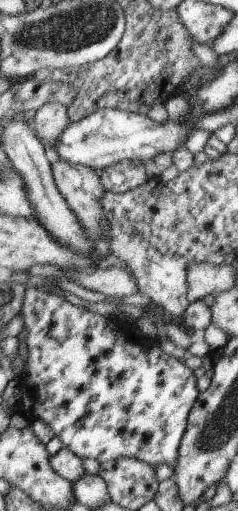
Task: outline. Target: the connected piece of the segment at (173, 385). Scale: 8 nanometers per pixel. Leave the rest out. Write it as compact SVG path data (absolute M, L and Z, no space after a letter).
M26 287L22 296L22 303L18 313L23 321L23 328L27 331L25 335L25 344L27 344L27 359L25 359L25 373L23 383L25 387L18 386L20 408L29 408L31 417L29 421L41 421L47 425L54 437L57 437L61 442L61 446L73 453L81 460L94 460L98 464L115 462L120 458L130 458L144 462L147 466L155 469L157 466L165 465L175 470L178 459L178 450L180 440L183 438L185 427L188 422L188 414L192 409L194 402L200 395L196 389L196 379L192 371L185 367L184 363L180 363L177 359L165 355L158 347L158 342L155 339L143 336L137 328L137 324L131 320L118 320L116 317L102 318L97 313L91 313L83 307L76 307L65 301L64 298L58 297L55 293L47 293L42 291L40 287Z

